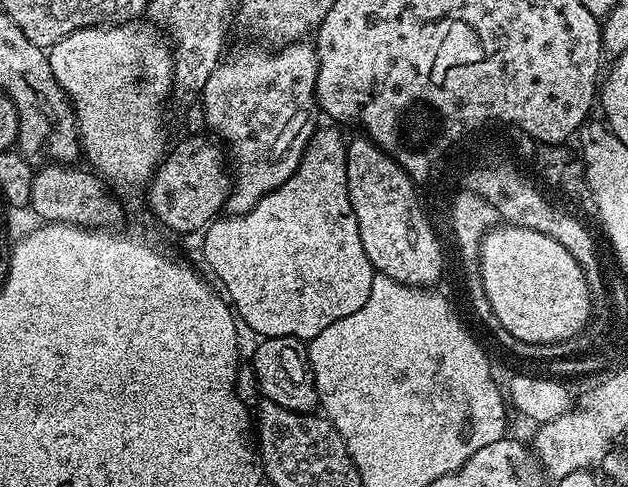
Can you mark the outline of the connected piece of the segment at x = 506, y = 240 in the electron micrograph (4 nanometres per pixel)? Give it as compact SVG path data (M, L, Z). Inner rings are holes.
M500 224L487 231L481 244L479 285L493 309L496 324L519 339L532 338L532 342L540 342L540 338L575 338L592 317L592 294L574 256L570 256L558 240L550 240L550 236L542 236L542 232L534 232L530 228Z

